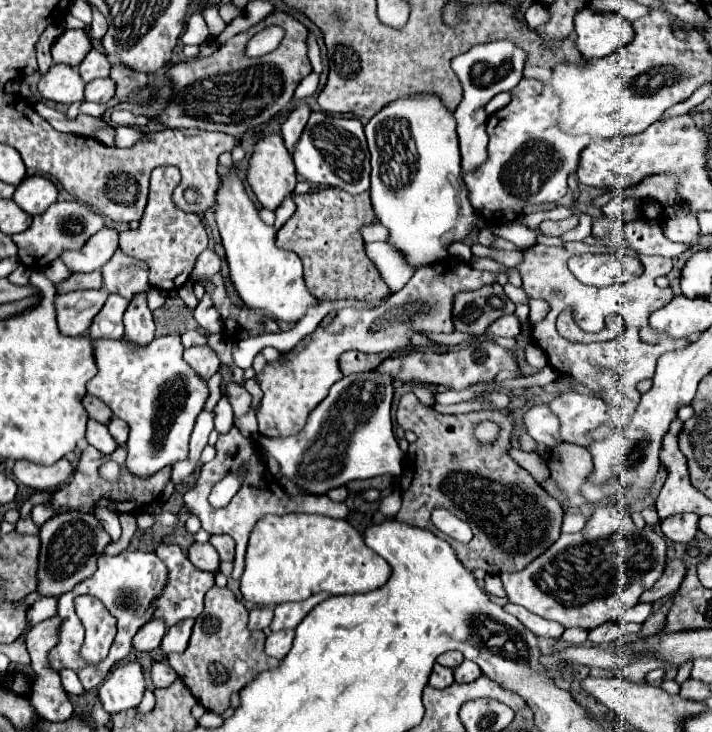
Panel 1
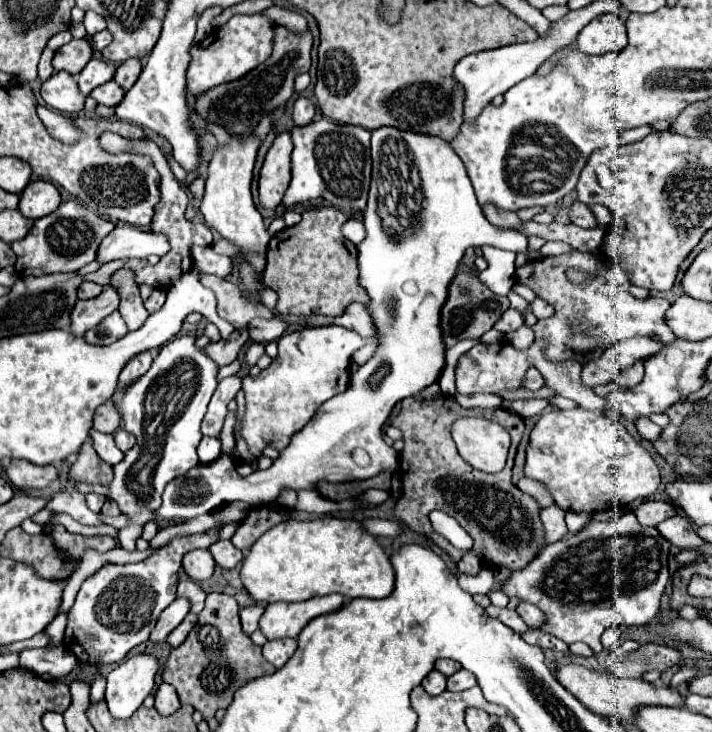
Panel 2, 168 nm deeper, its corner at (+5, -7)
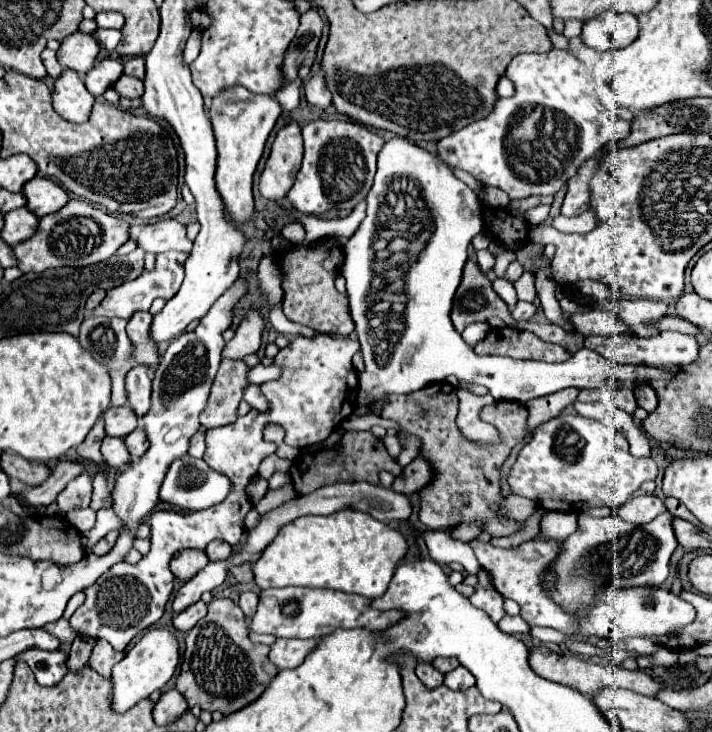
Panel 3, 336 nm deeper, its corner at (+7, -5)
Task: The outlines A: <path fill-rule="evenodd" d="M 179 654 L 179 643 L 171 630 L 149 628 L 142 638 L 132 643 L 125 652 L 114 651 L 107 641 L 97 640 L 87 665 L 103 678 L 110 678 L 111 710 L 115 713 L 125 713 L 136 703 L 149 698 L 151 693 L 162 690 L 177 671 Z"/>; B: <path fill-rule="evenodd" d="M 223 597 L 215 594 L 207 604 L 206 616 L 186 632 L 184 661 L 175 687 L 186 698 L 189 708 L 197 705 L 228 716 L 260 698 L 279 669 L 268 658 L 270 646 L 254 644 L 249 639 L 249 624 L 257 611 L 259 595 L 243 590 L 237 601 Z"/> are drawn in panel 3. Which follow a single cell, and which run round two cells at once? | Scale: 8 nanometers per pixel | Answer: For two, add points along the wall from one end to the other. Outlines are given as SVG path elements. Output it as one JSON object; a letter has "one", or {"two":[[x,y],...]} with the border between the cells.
{"A":{"two":[[125,652],[111,669],[109,677]]},"B":{"two":[[236,601],[236,604],[242,611],[244,620],[248,624]]}}

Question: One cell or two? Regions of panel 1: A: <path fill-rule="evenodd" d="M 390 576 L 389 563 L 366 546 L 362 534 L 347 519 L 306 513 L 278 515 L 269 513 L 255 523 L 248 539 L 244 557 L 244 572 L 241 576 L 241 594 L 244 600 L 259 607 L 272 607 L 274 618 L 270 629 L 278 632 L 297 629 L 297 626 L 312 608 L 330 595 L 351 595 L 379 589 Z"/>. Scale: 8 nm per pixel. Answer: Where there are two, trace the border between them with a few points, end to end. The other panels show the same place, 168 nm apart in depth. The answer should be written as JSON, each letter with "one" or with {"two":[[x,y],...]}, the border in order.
{"A":{"two":[[330,594],[318,592],[301,600],[285,601],[273,608]]}}

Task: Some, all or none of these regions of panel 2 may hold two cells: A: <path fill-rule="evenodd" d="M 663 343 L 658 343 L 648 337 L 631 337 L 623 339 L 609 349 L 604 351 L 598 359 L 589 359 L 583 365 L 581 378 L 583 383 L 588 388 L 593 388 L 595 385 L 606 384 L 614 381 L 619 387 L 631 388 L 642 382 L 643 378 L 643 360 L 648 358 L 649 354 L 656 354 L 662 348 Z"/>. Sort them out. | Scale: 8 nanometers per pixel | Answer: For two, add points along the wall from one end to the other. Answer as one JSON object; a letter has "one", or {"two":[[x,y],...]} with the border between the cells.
{"A":{"two":[[642,360],[636,360],[622,370],[615,377],[616,381]]}}

